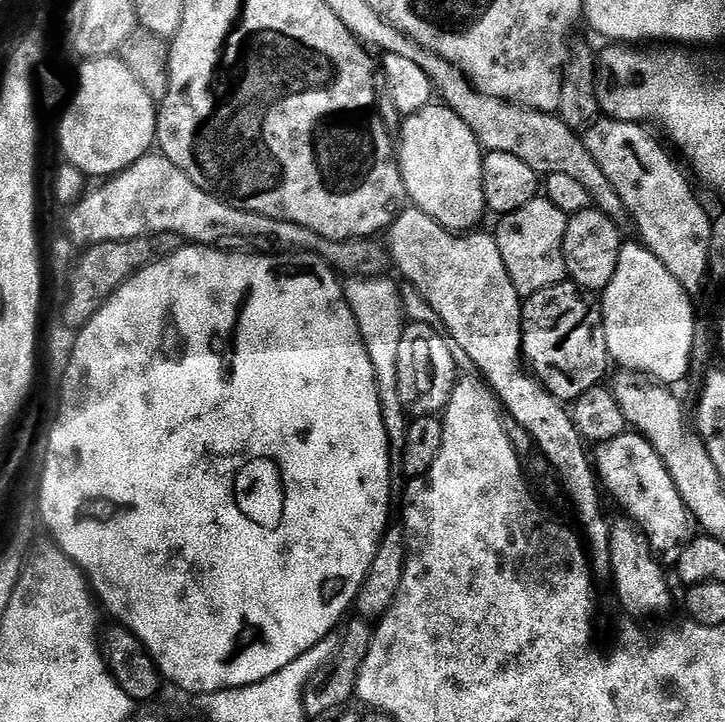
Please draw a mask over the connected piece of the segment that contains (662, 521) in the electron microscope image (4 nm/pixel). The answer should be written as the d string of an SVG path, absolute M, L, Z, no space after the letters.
M629 430L595 449L594 466L607 495L609 492L628 511L627 519L633 520L652 543L656 559L664 566L676 565L694 538L694 521L654 446L639 432Z

